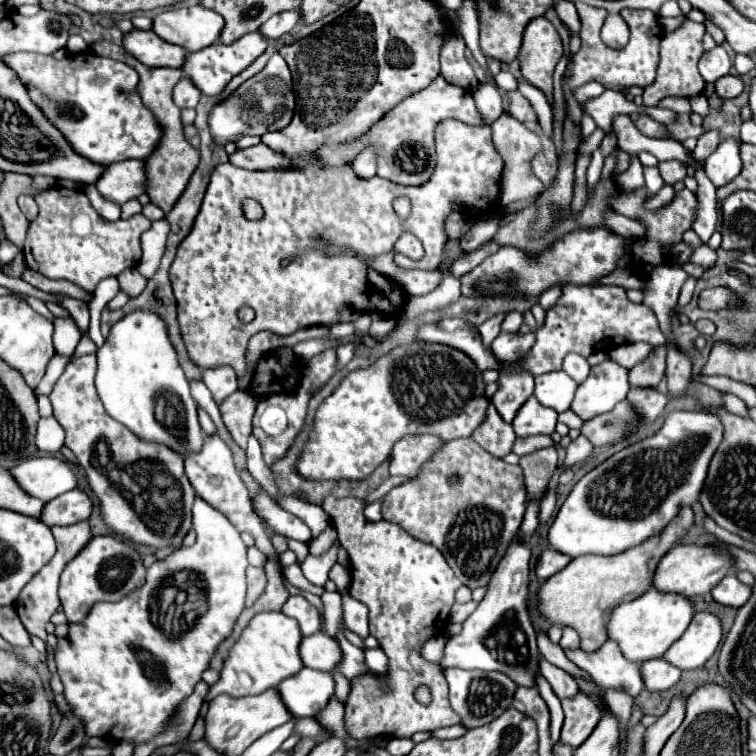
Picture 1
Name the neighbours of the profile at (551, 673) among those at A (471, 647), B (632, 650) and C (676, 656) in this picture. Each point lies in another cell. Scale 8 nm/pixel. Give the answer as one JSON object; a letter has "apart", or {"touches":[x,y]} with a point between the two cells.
{"A":{"touches":[538,665]},"B":"apart","C":"apart"}

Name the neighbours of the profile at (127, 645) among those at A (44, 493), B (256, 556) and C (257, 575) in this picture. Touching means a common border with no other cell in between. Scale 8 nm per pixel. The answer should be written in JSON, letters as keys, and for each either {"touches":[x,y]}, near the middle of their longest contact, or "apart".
{"A":"apart","B":{"touches":[247,556]},"C":{"touches":[246,585]}}

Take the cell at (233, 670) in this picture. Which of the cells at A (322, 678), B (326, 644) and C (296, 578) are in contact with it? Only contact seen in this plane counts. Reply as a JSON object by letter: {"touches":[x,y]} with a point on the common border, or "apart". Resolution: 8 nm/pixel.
{"A":{"touches":[290,676]},"B":{"touches":[299,652]},"C":"apart"}

